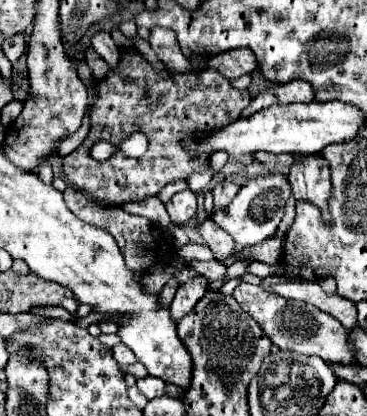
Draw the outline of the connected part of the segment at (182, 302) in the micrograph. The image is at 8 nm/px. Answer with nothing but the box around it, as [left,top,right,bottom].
[170,276,210,322]

